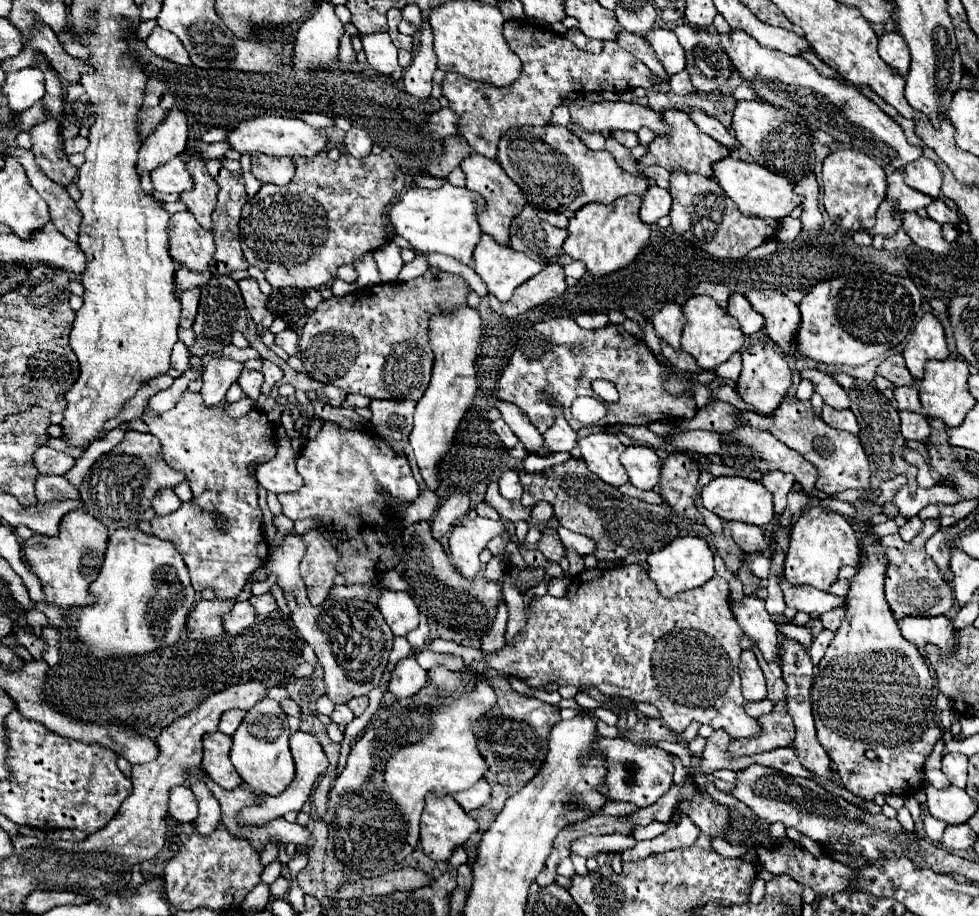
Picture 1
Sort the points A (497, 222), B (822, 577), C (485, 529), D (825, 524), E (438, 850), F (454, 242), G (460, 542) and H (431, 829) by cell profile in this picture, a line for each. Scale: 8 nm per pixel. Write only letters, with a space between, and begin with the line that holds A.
A
B D
C G
E H
F

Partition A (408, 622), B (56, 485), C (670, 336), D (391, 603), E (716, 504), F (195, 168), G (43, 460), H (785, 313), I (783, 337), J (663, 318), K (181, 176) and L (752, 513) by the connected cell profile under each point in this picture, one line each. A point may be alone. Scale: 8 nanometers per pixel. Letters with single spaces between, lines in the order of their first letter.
A D
B
C J
E L
F
G
H I
K

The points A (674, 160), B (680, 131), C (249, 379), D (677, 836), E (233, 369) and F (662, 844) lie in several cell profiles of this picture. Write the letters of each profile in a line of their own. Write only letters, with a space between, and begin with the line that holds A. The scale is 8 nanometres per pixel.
A B
C
D F
E

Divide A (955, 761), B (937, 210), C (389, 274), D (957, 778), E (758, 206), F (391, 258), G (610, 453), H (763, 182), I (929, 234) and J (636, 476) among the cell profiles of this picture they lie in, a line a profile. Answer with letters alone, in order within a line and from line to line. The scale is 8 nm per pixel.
A D
B
C F
E H
G
I
J

